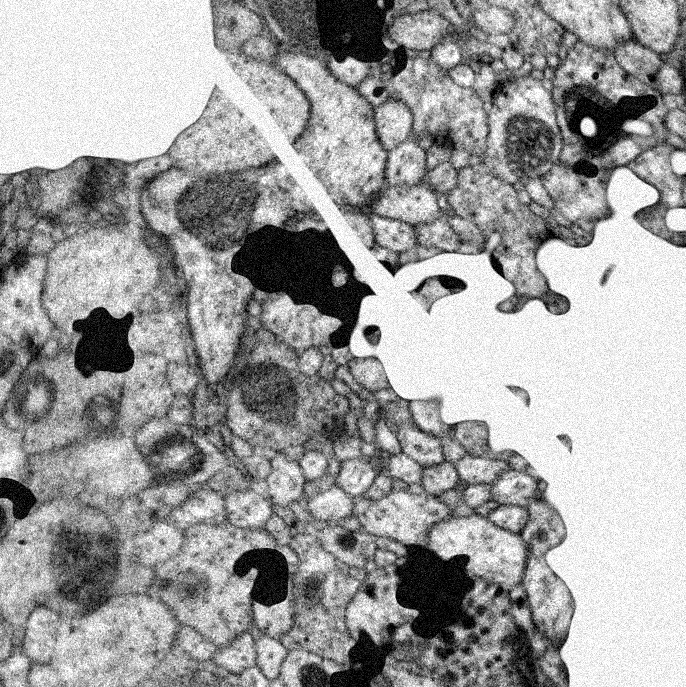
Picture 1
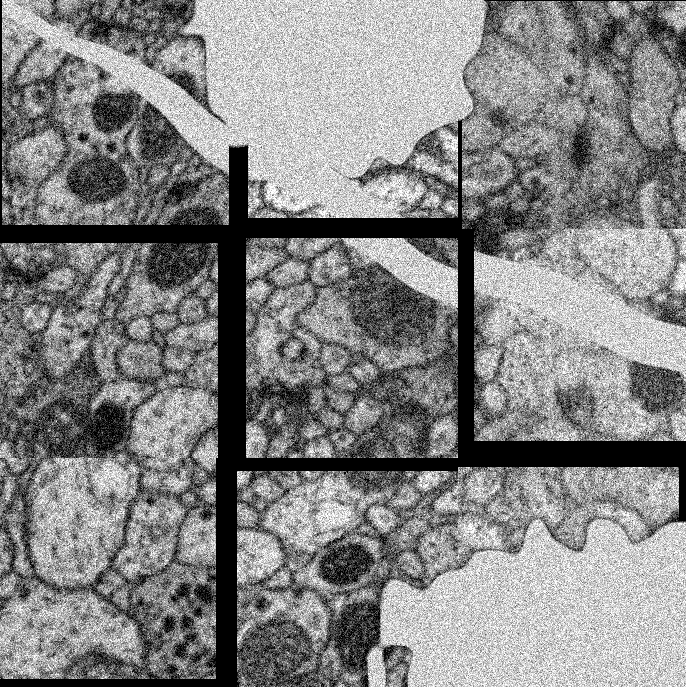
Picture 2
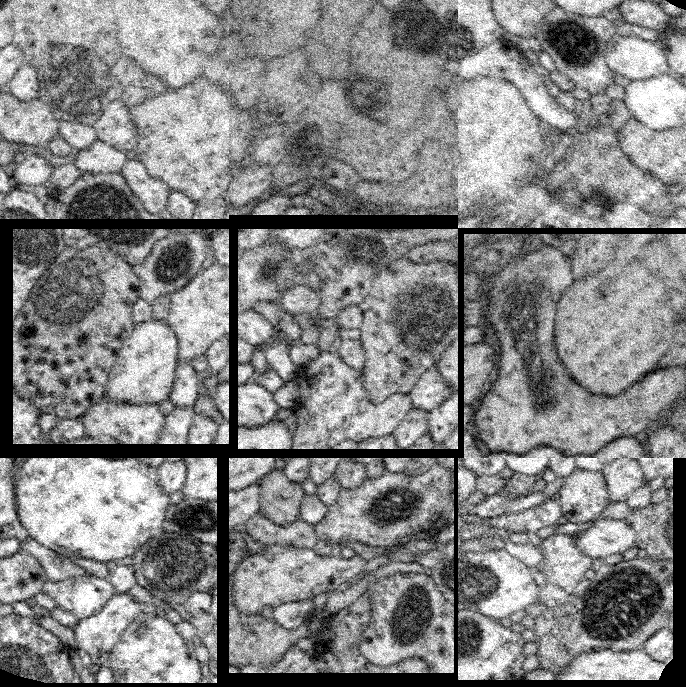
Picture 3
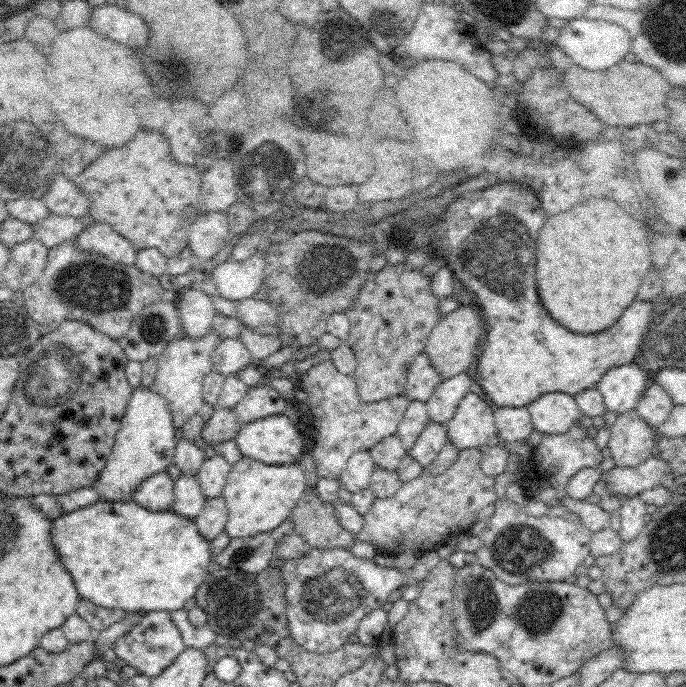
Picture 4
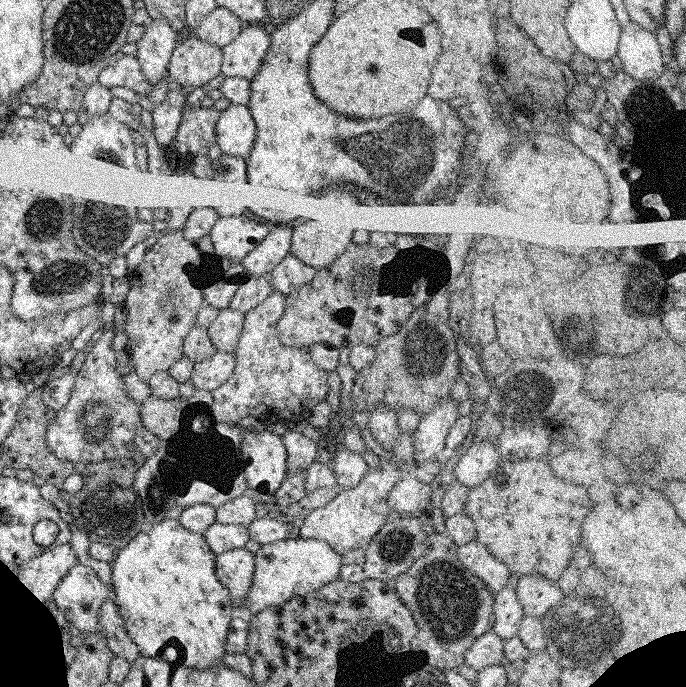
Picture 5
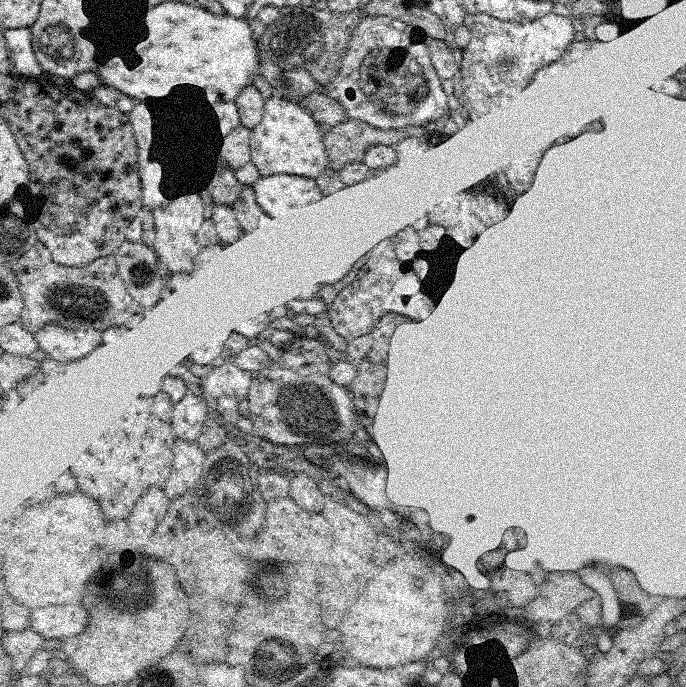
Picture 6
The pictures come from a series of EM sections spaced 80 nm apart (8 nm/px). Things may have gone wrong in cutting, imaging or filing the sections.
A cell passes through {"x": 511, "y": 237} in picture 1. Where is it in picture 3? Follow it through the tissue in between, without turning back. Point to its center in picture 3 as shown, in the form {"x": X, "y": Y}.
{"x": 397, "y": 507}

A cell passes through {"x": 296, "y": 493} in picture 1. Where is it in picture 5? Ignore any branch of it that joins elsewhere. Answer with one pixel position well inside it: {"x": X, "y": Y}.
{"x": 430, "y": 436}

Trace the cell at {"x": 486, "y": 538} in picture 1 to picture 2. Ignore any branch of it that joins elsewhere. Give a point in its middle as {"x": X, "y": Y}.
{"x": 208, "y": 536}

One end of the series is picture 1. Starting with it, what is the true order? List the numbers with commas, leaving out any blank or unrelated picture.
1, 6, 4, 5, 3, 2

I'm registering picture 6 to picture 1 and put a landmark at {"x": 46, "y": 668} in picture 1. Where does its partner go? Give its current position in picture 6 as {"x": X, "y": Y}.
{"x": 25, "y": 610}

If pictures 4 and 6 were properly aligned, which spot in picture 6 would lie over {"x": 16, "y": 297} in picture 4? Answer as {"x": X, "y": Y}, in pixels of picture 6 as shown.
{"x": 1, "y": 270}

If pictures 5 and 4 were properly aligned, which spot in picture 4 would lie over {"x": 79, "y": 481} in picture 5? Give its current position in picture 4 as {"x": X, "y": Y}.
{"x": 273, "y": 624}

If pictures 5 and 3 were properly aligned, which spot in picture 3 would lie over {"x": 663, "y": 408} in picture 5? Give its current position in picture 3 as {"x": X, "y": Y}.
{"x": 299, "y": 6}

